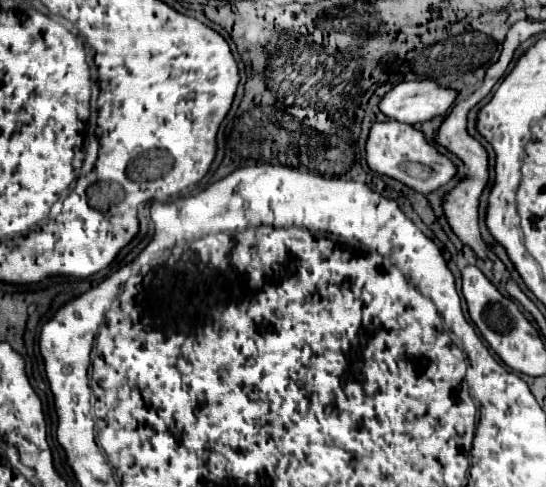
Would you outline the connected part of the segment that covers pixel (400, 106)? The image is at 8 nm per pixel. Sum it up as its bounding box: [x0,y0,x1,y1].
[379,79,455,125]

